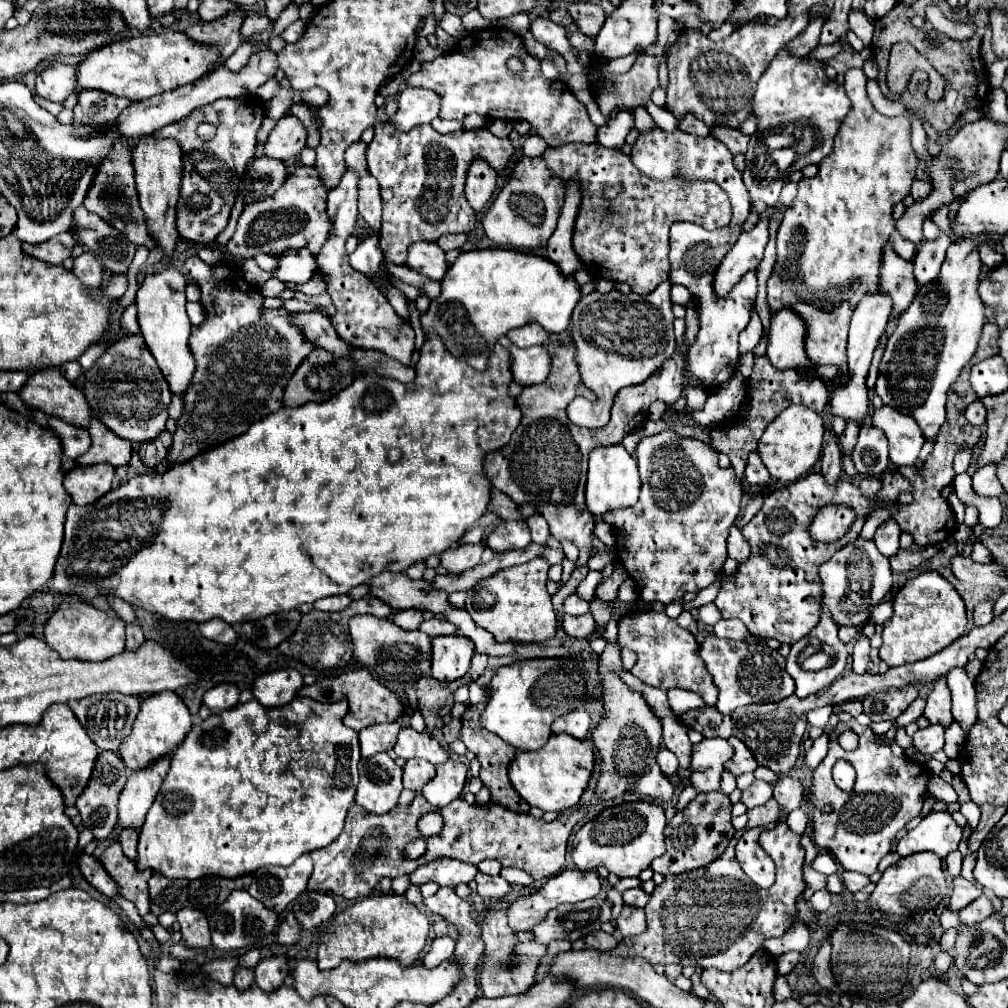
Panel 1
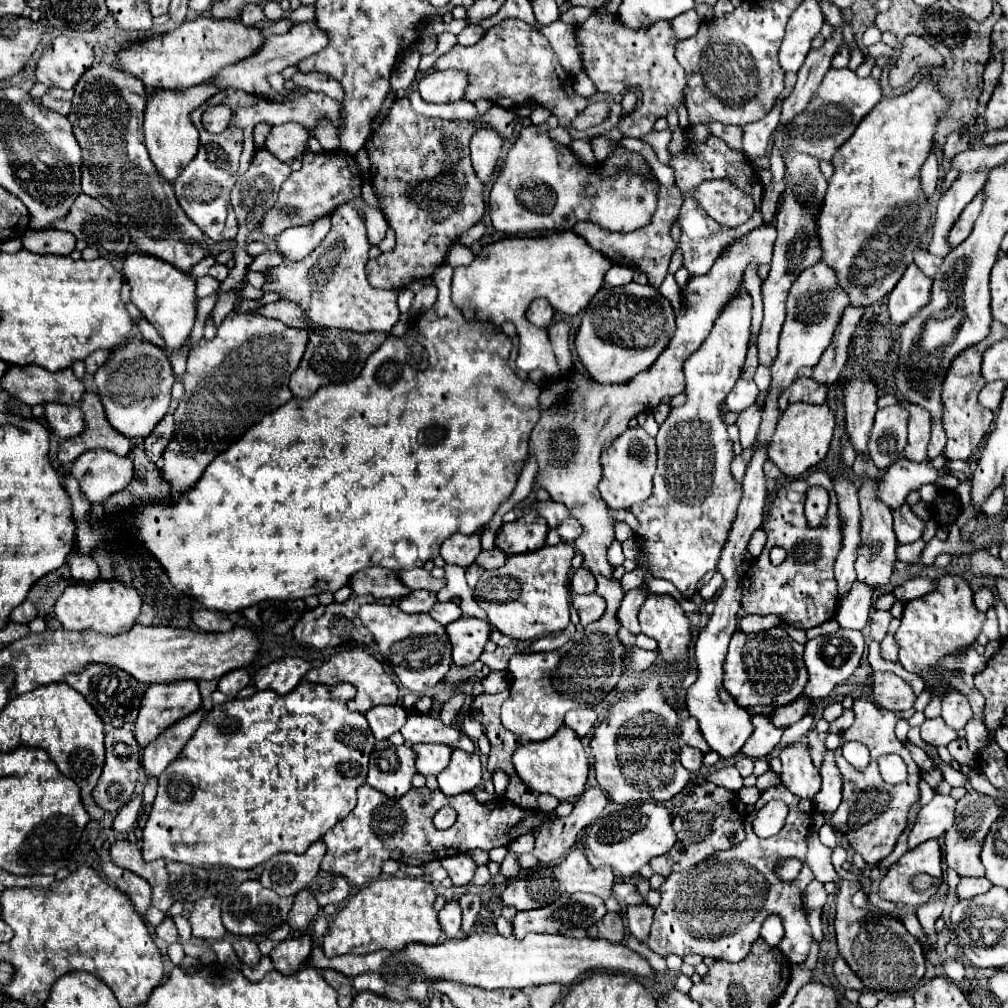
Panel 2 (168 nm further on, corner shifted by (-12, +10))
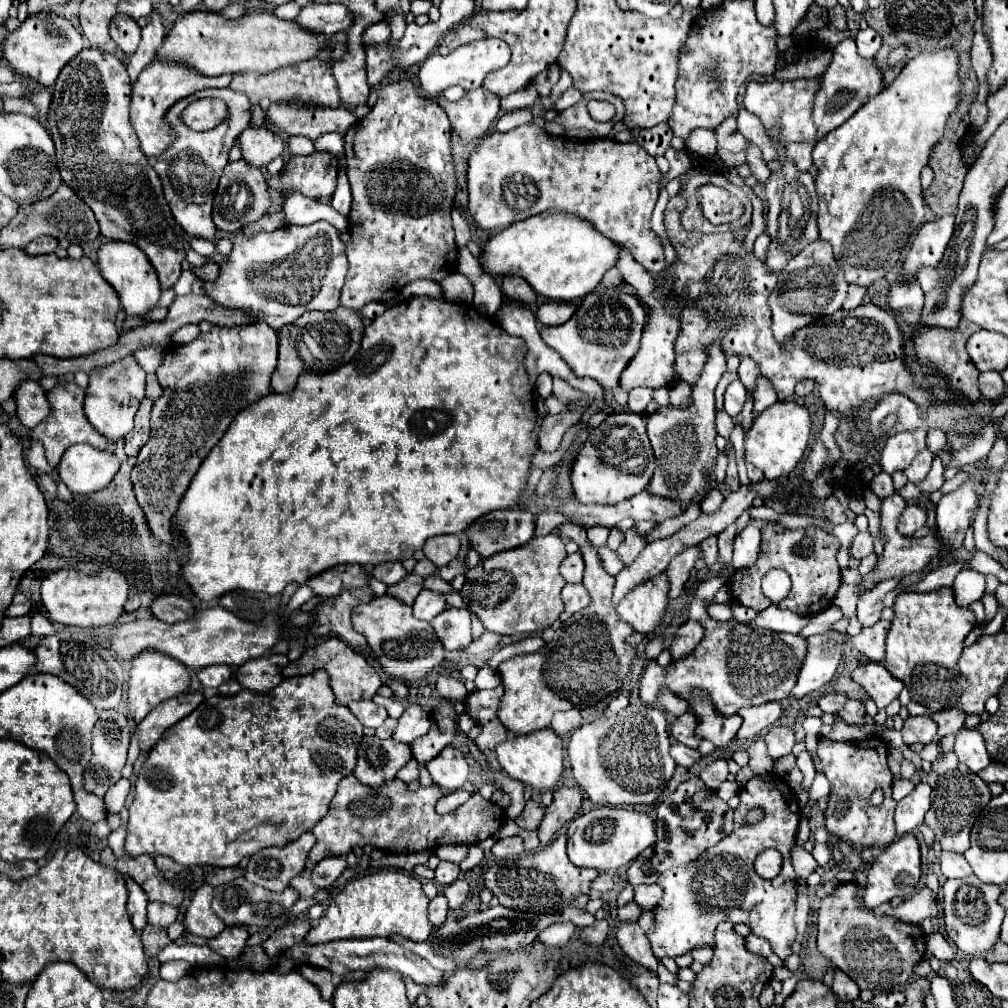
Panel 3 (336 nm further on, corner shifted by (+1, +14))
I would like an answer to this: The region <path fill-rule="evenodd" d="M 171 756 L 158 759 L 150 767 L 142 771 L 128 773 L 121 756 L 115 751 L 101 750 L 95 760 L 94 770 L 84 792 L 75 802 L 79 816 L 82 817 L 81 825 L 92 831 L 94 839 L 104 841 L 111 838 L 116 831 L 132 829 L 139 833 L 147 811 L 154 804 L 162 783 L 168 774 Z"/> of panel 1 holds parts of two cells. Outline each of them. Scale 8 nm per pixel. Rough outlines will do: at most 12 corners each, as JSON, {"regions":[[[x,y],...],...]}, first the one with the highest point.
{"regions":[[[101,750],[75,802],[94,839],[118,831],[117,804],[128,770]],[[171,756],[128,773],[118,831],[140,832],[168,774]]]}

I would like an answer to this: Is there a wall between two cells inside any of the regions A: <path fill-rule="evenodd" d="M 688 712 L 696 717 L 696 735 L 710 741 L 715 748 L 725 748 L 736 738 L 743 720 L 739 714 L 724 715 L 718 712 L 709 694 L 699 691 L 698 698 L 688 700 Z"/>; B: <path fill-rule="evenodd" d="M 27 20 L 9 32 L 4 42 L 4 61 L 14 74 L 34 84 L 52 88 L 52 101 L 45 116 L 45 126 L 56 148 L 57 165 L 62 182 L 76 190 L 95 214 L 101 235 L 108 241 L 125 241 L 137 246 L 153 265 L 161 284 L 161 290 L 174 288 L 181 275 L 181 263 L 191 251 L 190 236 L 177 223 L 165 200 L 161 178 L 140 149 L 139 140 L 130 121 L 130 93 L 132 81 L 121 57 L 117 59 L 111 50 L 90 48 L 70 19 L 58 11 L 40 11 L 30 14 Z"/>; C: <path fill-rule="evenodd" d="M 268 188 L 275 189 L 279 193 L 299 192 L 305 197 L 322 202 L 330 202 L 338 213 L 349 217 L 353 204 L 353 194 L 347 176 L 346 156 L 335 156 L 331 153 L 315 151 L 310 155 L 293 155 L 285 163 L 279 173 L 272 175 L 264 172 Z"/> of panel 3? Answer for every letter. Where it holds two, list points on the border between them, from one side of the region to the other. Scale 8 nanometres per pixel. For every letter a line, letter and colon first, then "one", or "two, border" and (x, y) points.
A: one
B: two, border (87, 45), (58, 73), (52, 88)
C: two, border (338, 156), (336, 188), (332, 193), (330, 201)

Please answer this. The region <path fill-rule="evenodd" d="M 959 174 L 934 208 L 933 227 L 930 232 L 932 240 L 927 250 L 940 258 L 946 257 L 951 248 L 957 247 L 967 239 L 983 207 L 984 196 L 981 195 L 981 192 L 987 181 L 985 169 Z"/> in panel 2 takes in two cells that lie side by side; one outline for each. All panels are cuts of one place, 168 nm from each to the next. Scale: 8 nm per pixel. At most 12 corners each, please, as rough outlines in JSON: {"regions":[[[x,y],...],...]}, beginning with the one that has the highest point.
{"regions":[[[985,169],[959,174],[934,208],[927,250],[940,258],[963,209],[982,192]],[[978,192],[963,209],[947,235],[950,248],[970,235],[981,213],[984,196]]]}

